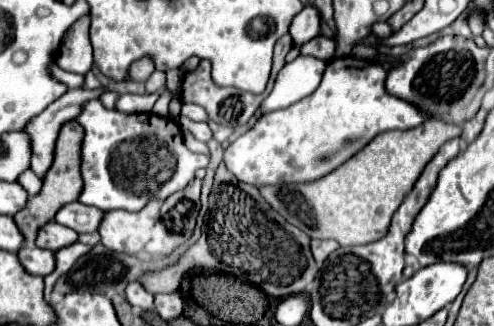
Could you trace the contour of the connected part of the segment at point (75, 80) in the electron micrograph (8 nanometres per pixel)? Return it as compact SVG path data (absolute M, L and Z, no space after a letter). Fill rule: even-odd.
M55 63L51 65L51 73L57 81L61 81L63 85L67 85L69 89L77 89L83 85L83 75L77 75L77 73L69 73L69 71L63 71L61 67L57 67Z

